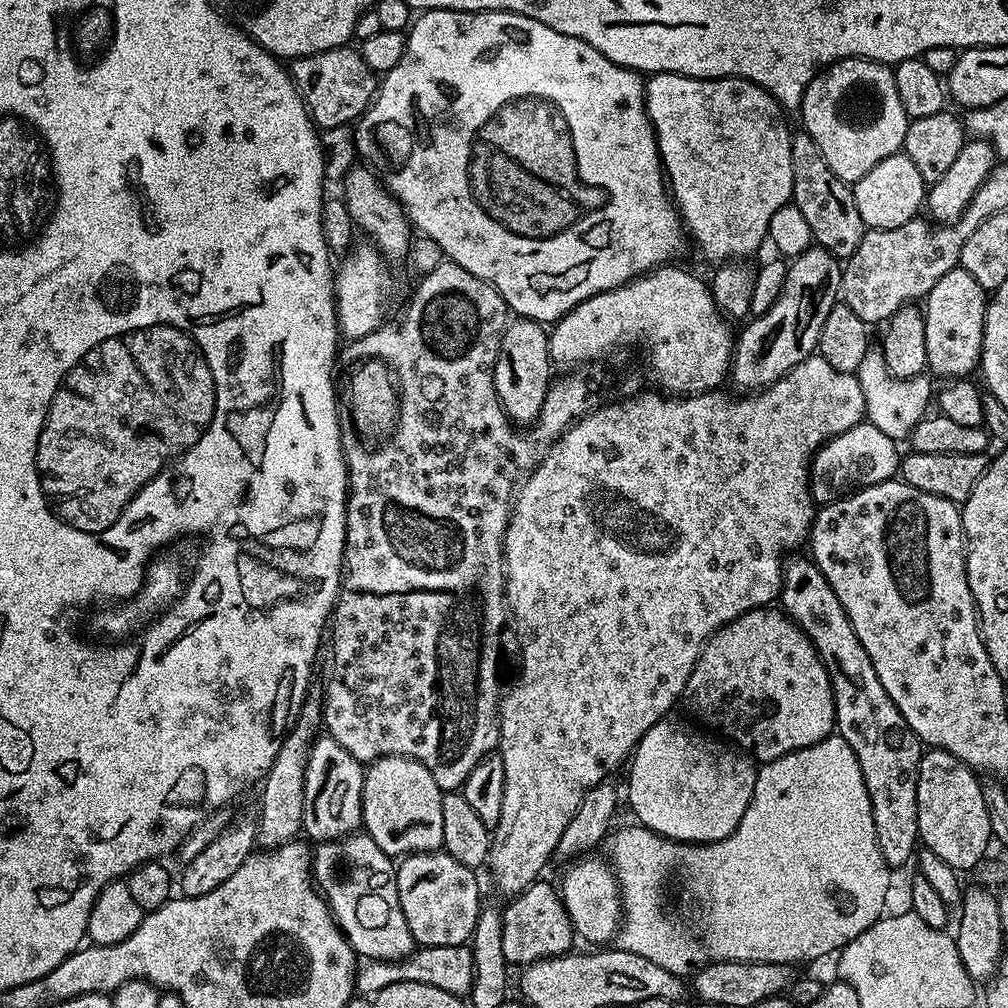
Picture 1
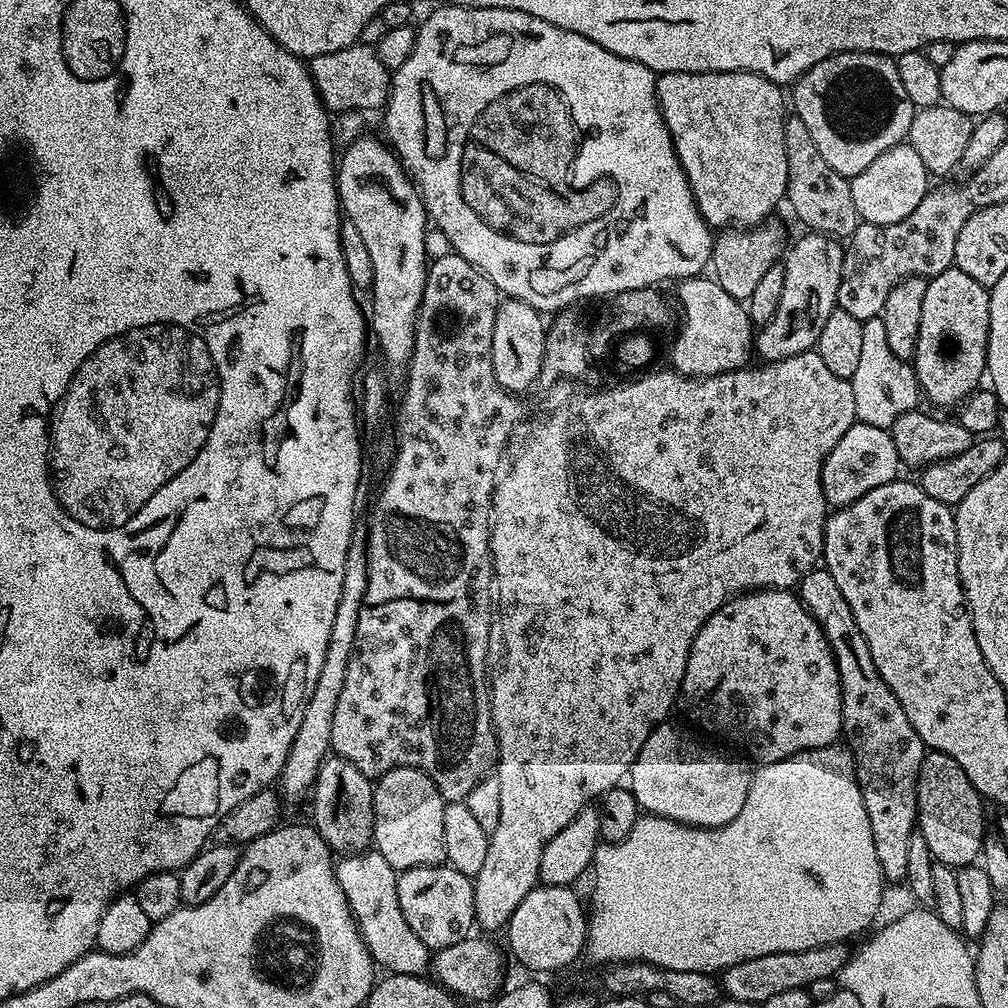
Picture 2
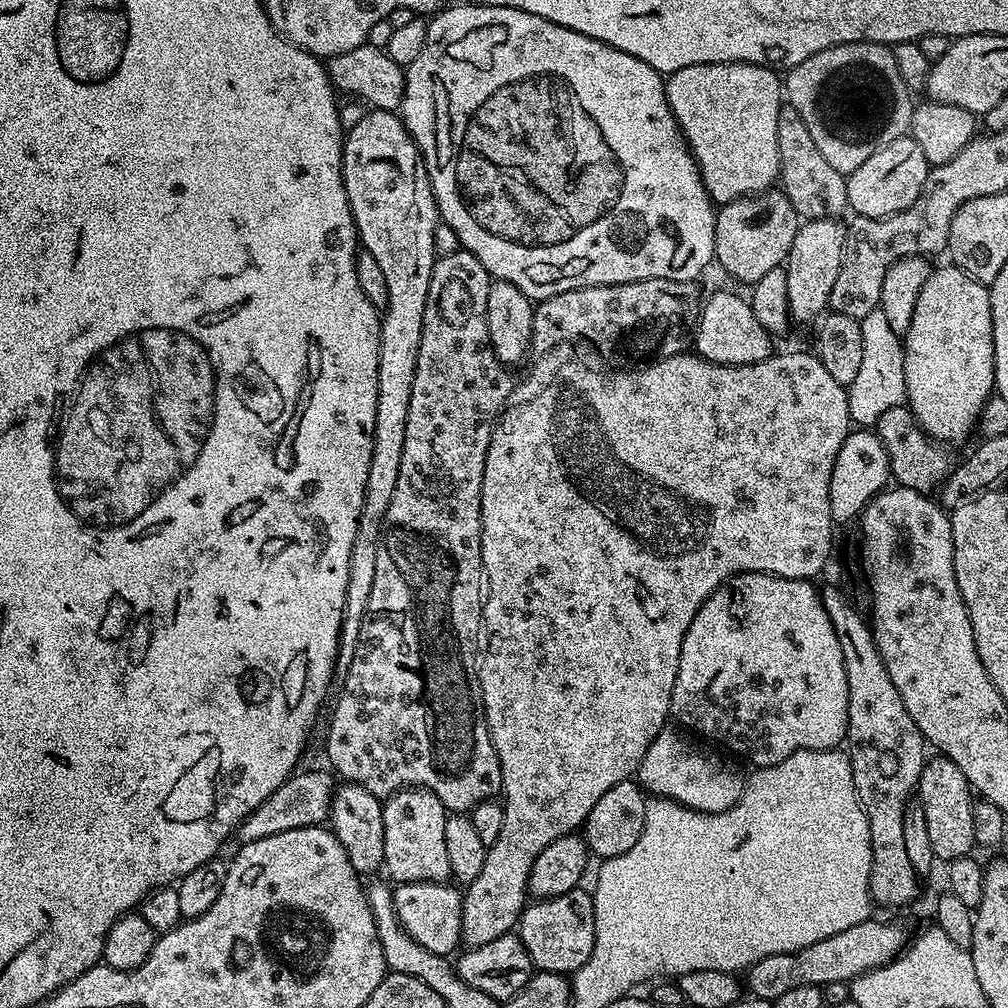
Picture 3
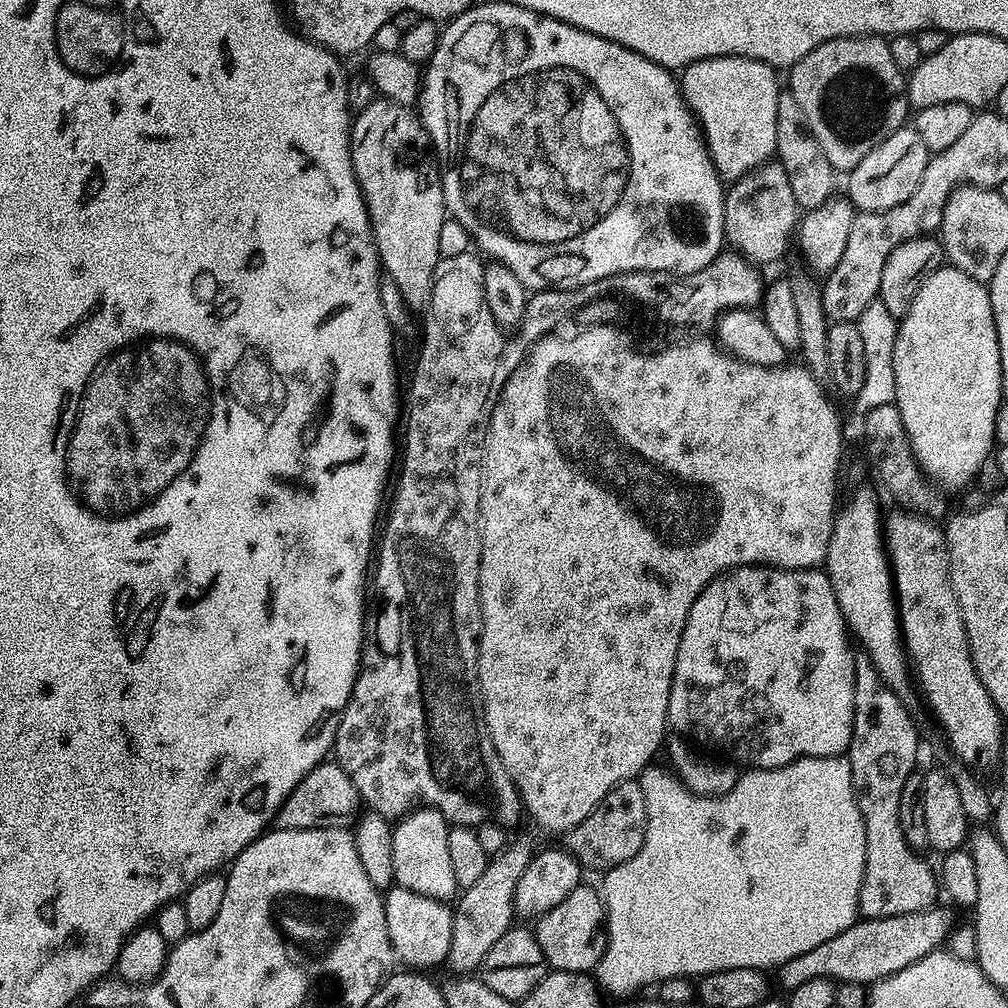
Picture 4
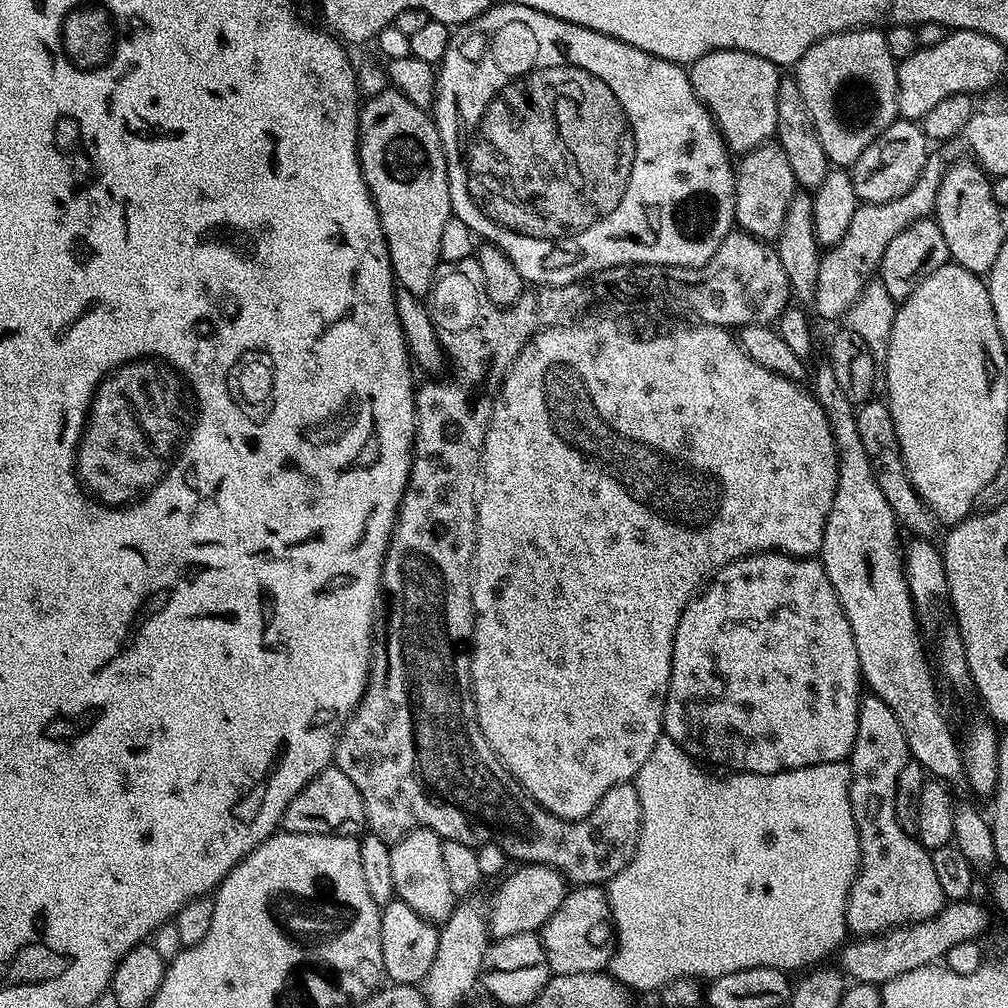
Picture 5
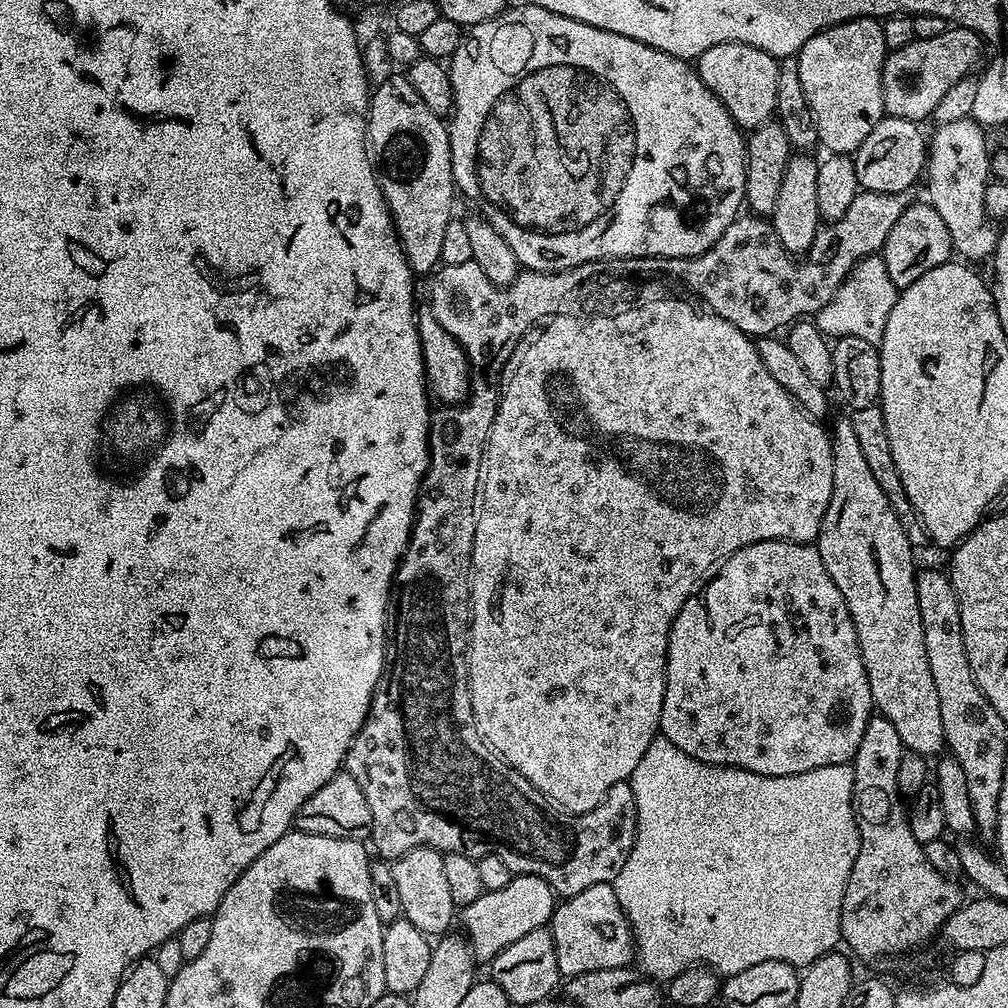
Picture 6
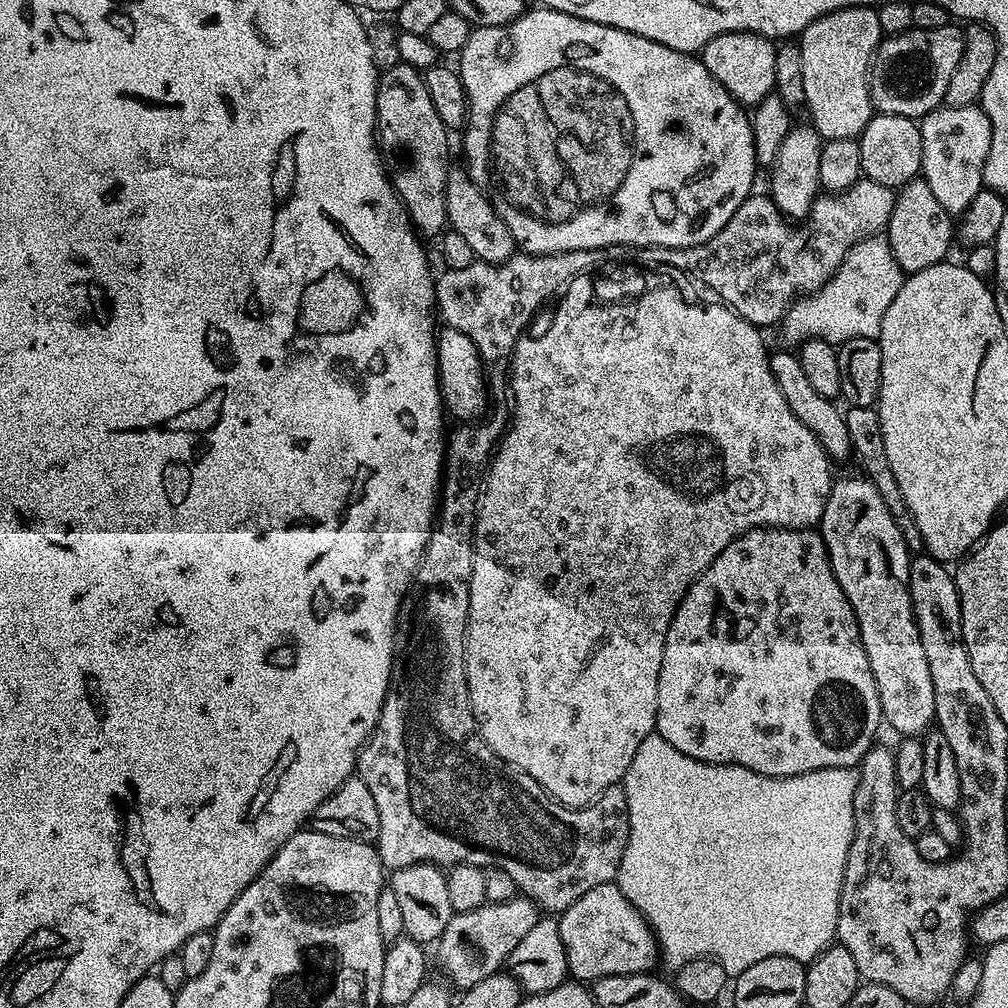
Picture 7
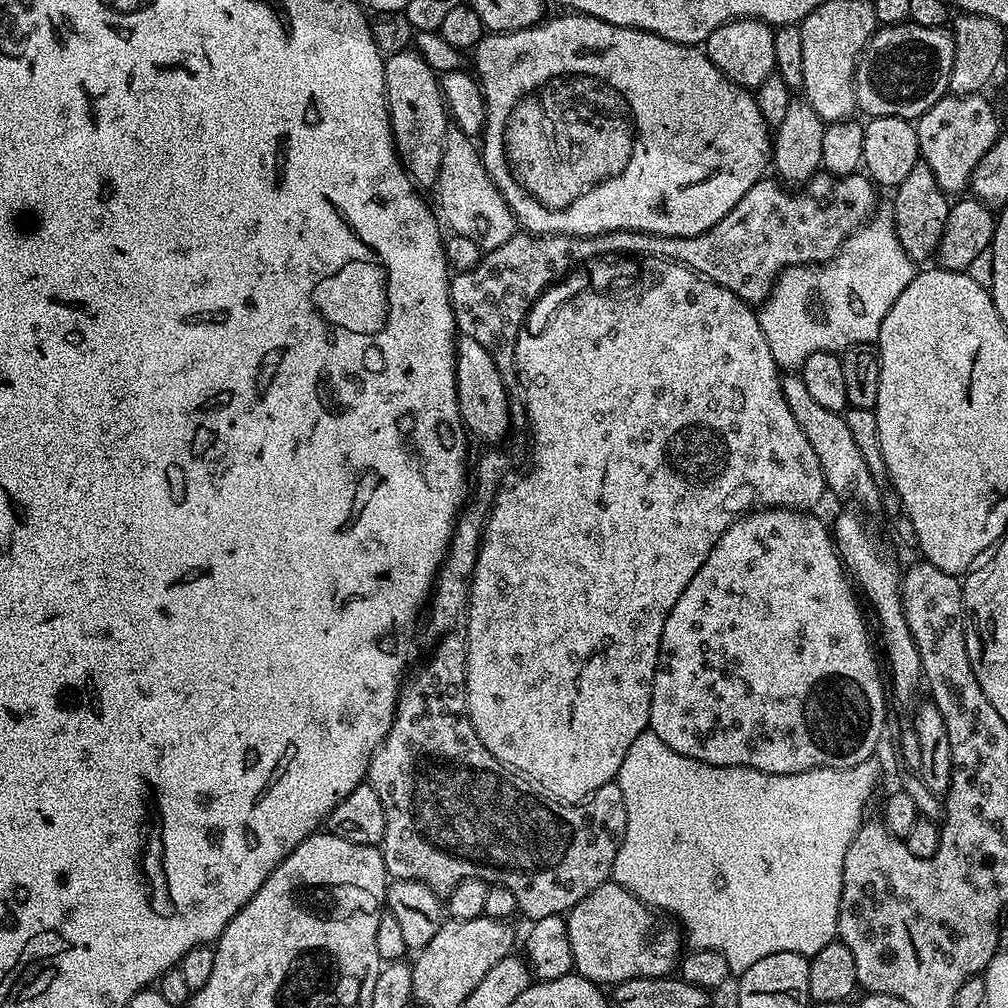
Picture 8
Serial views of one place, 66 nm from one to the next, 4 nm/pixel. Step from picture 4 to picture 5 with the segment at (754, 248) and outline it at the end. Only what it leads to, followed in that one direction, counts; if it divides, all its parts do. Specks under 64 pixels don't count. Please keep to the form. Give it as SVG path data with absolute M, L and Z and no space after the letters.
M779 142L759 144L754 150L745 152L739 157L735 170L735 227L741 232L749 232L758 240L775 241L782 230L786 210L798 190L794 170L790 170L790 162L786 159L786 150L782 150Z

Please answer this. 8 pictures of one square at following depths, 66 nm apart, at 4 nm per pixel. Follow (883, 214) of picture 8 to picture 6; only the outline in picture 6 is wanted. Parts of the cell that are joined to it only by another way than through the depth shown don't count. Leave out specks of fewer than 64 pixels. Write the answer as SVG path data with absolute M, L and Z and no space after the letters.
M877 254L867 256L865 260L859 260L852 268L852 272L842 282L842 286L830 298L826 306L822 306L820 312L815 313L814 319L818 327L824 331L829 338L839 338L841 336L853 336L854 338L866 338L866 342L880 345L886 330L886 318L890 318L890 310L894 310L894 302L898 295L898 289L894 282L890 282L890 273L886 270L886 262L883 255Z

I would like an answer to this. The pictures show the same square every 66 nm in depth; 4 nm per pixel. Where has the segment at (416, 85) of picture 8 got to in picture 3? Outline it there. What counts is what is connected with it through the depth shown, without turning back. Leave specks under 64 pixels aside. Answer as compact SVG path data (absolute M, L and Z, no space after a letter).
M368 110L365 113L353 128L347 129L342 174L359 243L363 251L374 256L382 270L385 284L389 288L389 304L380 322L376 438L364 491L364 505L360 511L358 530L354 534L354 550L350 554L350 581L347 582L344 607L345 624L335 674L338 682L344 680L350 663L354 660L365 604L369 601L374 582L384 515L398 482L406 418L414 386L414 370L418 366L418 350L422 342L426 294L438 259L436 225L441 223L434 190L428 177L428 167L424 164L425 153L416 145L416 140L408 132L403 119L396 112Z

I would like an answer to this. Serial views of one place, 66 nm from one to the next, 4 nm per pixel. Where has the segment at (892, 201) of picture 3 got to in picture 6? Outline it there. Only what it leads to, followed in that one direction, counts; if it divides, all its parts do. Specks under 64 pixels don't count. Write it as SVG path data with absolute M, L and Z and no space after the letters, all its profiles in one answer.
M885 115L884 119L866 134L866 142L854 154L856 173L861 189L865 192L877 192L878 194L894 194L895 192L908 192L911 184L916 179L921 179L926 168L926 136L920 133L921 125L914 120L903 120Z

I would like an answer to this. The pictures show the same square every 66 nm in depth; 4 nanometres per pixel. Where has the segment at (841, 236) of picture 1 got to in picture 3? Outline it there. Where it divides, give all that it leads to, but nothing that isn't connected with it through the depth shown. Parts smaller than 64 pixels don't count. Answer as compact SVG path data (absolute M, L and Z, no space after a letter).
M785 103L778 114L778 158L779 187L786 194L786 198L790 198L790 206L794 206L794 210L801 218L831 220L843 217L843 212L849 211L846 198L848 182L845 173L834 170L834 166L826 162L806 122L802 122L802 114L798 114L798 110L794 110L794 106L789 103Z

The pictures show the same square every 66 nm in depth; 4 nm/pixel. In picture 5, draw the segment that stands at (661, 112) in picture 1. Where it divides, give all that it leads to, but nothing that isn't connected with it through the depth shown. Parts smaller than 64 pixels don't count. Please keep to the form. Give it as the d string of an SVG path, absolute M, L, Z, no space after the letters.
M714 50L710 54L702 54L687 69L690 82L694 86L694 94L708 108L710 115L716 118L716 127L724 137L729 153L743 154L754 150L759 144L767 144L776 135L776 119L778 106L776 95L780 85L781 69L771 64L766 58L758 58L758 54L750 54L742 50Z

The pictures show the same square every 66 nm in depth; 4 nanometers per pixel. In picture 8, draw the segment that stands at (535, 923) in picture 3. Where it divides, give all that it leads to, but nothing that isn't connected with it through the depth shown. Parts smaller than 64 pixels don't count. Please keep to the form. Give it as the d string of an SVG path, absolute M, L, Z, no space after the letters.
M611 882L598 886L593 892L586 894L586 898L582 898L582 902L575 904L566 916L573 969L579 975L601 986L615 986L643 976L668 976L675 973L682 959L681 929L671 919L668 921L663 918L668 919L622 886Z

